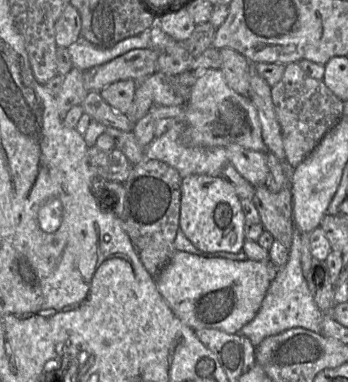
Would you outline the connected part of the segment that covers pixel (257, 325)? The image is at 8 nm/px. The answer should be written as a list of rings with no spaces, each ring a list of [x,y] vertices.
[[[294,227],[292,245],[286,265],[278,270],[262,301],[259,311],[251,322],[240,329],[239,335],[247,337],[252,345],[257,347],[265,338],[296,327],[321,333],[321,324],[324,315],[314,302],[312,294],[308,289],[306,278],[303,275],[300,238]]]

